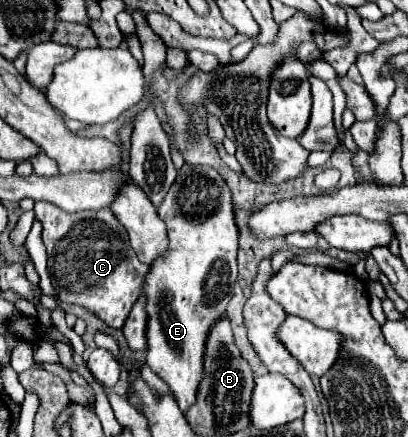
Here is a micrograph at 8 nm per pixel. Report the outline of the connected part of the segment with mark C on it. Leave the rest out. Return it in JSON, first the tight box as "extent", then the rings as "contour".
{"extent":[34,201,148,329],"contour":[[[38,201],[34,213],[44,225],[42,239],[48,253],[48,271],[58,299],[80,305],[108,327],[120,329],[142,293],[148,267],[138,261],[128,245],[126,229],[110,209],[64,213],[52,203]]]}

